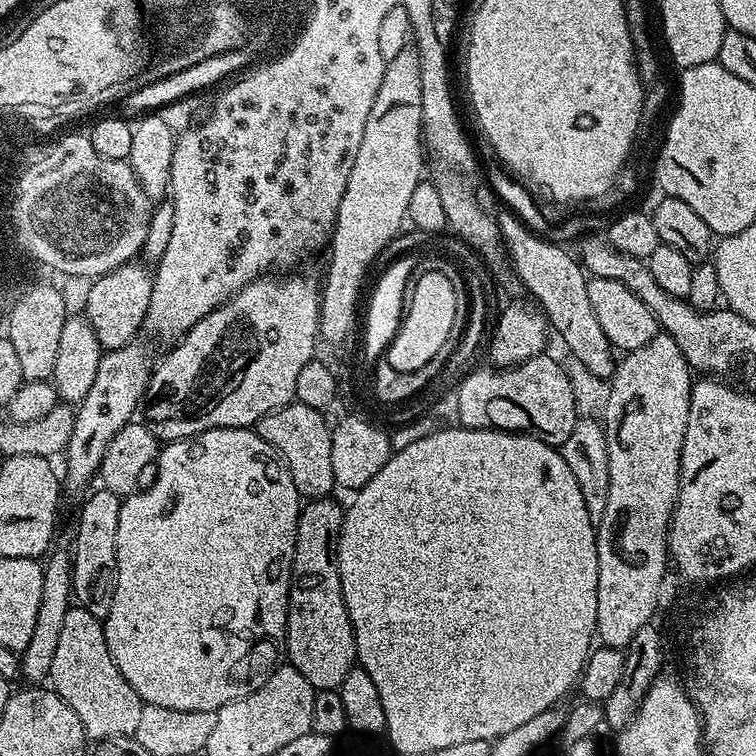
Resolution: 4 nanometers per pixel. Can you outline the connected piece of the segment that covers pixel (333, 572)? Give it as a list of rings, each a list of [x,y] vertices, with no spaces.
[[[332,496],[312,498],[301,507],[296,527],[296,549],[292,555],[292,582],[288,586],[288,642],[286,656],[293,668],[297,668],[310,681],[313,688],[339,689],[342,678],[357,663],[356,636],[352,632],[352,619],[348,617],[342,594],[342,582],[338,574],[336,547],[344,521],[345,505]]]

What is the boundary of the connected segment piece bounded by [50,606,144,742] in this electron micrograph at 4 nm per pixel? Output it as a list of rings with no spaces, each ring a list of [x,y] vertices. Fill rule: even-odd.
[[[82,607],[69,608],[62,621],[62,634],[54,649],[50,688],[68,703],[74,714],[78,714],[85,737],[92,739],[93,736],[96,742],[135,737],[144,704],[118,670],[106,646],[102,621]]]

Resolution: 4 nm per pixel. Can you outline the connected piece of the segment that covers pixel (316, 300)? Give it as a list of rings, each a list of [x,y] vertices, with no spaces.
[[[268,274],[263,278],[255,280],[253,284],[247,284],[240,292],[235,292],[222,306],[218,306],[206,318],[199,320],[185,336],[172,348],[152,369],[152,376],[148,379],[148,387],[142,401],[142,420],[147,424],[149,430],[156,436],[157,441],[171,442],[174,440],[185,440],[188,436],[196,436],[211,428],[252,428],[257,420],[261,420],[266,414],[270,414],[276,408],[284,408],[296,399],[296,383],[298,373],[302,366],[314,358],[312,352],[318,343],[317,320],[320,317],[321,293],[318,284],[307,280],[304,276],[288,276],[292,274]]]

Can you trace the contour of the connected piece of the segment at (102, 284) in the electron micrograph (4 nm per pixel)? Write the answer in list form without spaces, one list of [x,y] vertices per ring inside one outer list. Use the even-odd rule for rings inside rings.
[[[129,262],[118,266],[113,272],[108,272],[104,276],[95,277],[89,283],[92,285],[88,288],[88,297],[84,300],[82,312],[83,315],[87,316],[90,326],[94,326],[94,334],[98,338],[101,349],[124,348],[137,339],[136,335],[141,335],[144,319],[150,306],[153,273],[143,263],[140,263],[141,265],[136,263],[140,262]]]

